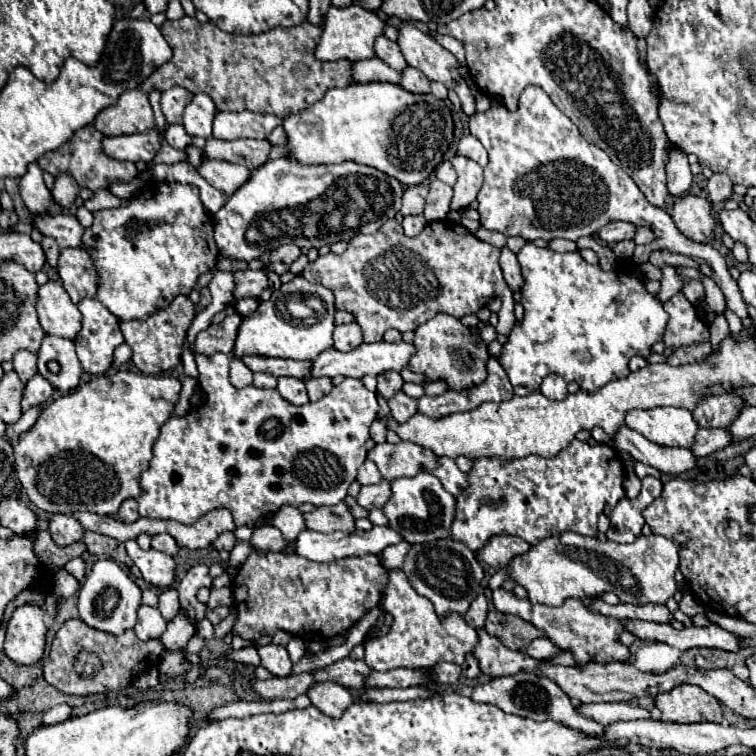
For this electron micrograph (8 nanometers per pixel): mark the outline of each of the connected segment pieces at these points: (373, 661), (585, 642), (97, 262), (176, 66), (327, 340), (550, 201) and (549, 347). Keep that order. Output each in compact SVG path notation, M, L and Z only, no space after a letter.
M389 571L389 581L383 591L383 607L393 615L393 623L387 635L371 639L364 644L364 661L375 671L389 671L397 667L423 669L433 667L441 661L451 661L461 665L467 653L473 653L477 645L477 631L469 627L459 613L447 613L439 617L433 603L421 597L407 581L403 571Z
M503 589L493 591L493 603L495 603L497 611L517 615L517 617L529 621L531 625L535 625L537 629L541 629L545 633L545 637L549 641L553 641L561 651L571 651L571 655L575 657L575 667L587 665L589 661L627 663L627 659L631 657L631 651L627 645L623 645L619 641L619 635L625 631L625 627L621 625L621 621L617 617L605 617L601 613L591 611L589 609L591 601L593 601L591 597L581 599L581 601L569 599L561 607L549 607L549 605L531 605L527 599L517 599L513 593L503 591Z
M151 183L133 195L131 203L117 209L93 211L93 225L83 233L83 245L97 269L97 293L99 299L119 321L141 321L153 315L157 309L165 309L177 295L189 295L201 273L215 267L219 249L213 239L213 219L203 209L199 191L193 185L183 183Z
M181 17L177 21L165 21L159 25L159 31L163 33L165 41L173 49L173 57L157 67L141 85L145 93L151 93L155 89L165 91L173 85L181 85L189 89L191 93L205 93L213 99L217 111L253 111L253 113L271 113L277 117L285 117L289 113L297 113L319 101L329 87L345 87L353 83L351 67L353 61L317 61L313 57L313 49L317 47L317 41L323 33L323 23L313 25L309 21L303 21L295 27L275 27L267 33L259 35L235 35L221 31L215 23L199 23L193 17Z
M297 275L289 283L283 283L263 301L253 315L249 315L237 335L235 355L265 355L265 357L285 357L311 361L321 351L333 345L333 313L335 299L333 293L323 285L313 285L305 277Z
M527 87L519 99L519 109L513 113L507 111L505 107L491 107L487 113L475 113L475 117L471 117L469 129L471 129L471 135L475 135L489 153L489 163L485 167L485 181L477 195L477 203L479 203L477 211L479 211L481 227L489 231L499 231L505 237L523 237L525 241L535 241L535 239L551 241L557 237L577 241L579 237L593 235L597 229L601 229L609 221L627 221L637 227L647 225L653 231L655 239L647 245L636 246L633 261L638 265L646 263L651 252L667 249L671 253L687 255L701 265L709 265L713 271L711 279L723 291L727 309L731 309L737 317L741 317L743 327L749 329L753 321L747 313L747 303L741 297L739 285L729 273L725 257L709 243L695 243L687 239L685 235L681 235L681 231L673 225L671 217L663 209L651 205L645 199L645 195L639 191L635 181L619 165L615 165L603 149L583 139L577 125L571 123L571 119L565 117L553 105L553 101L547 97L547 93L541 87Z
M525 243L525 247L517 253L517 259L525 277L525 285L521 289L525 317L521 323L515 323L499 357L499 363L507 371L513 387L519 385L529 391L539 391L541 379L545 379L547 373L557 373L567 383L577 381L583 391L595 393L613 381L613 377L627 377L629 359L633 355L649 357L651 345L663 339L669 315L655 295L645 291L635 267L617 267L617 273L603 271L599 265L589 265L579 253L557 253L541 249L535 243Z

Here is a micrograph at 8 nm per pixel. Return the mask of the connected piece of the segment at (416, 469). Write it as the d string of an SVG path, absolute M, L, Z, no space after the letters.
M399 441L395 445L381 443L369 451L369 459L375 461L383 479L393 481L397 477L413 477L421 471L433 471L439 457L413 441Z

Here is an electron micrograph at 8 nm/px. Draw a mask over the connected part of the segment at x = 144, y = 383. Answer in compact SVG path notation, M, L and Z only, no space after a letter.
M117 371L117 373L111 373L111 375L99 375L95 379L91 379L89 383L83 383L79 385L73 393L65 395L65 397L59 397L57 401L49 403L39 419L35 421L35 425L21 437L21 441L13 447L15 449L15 475L23 487L23 491L27 491L27 497L29 501L41 509L41 511L47 511L47 513L75 513L75 511L91 511L91 513L97 513L97 515L115 515L121 507L121 503L125 499L137 499L143 489L141 489L141 471L145 471L149 467L149 461L153 457L151 449L159 437L159 431L161 431L161 425L165 425L165 421L171 419L171 413L173 413L173 407L175 403L179 401L179 391L181 391L181 381L175 379L175 377L169 377L169 375L145 375L145 373L133 373L133 371Z

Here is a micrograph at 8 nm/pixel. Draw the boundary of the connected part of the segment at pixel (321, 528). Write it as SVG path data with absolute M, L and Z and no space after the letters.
M339 501L331 507L317 507L311 513L303 513L305 525L319 533L333 533L333 531L353 531L355 519L345 505L345 501Z

